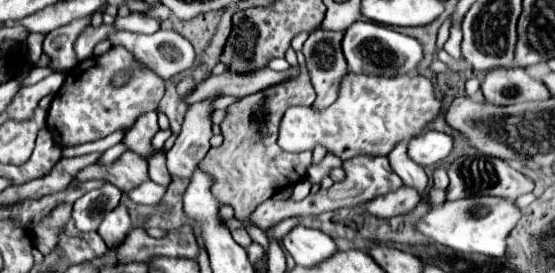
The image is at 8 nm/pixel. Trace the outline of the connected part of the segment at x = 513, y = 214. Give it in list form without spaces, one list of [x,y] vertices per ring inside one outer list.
[[[466,197],[452,203],[436,205],[418,223],[418,231],[428,239],[452,247],[462,253],[482,253],[488,257],[502,257],[506,251],[506,237],[518,225],[522,211],[514,201],[504,197]]]

